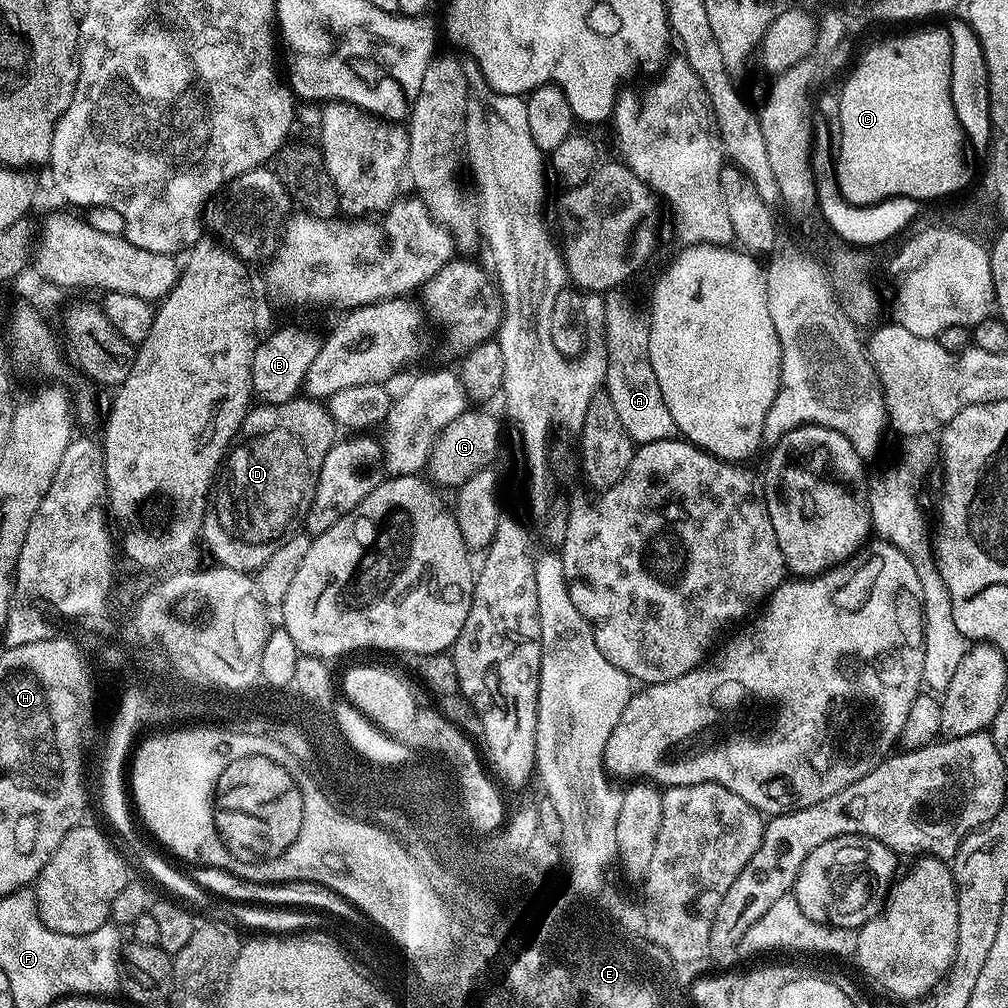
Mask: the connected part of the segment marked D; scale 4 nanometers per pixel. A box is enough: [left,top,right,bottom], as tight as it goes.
[202,398,338,573]

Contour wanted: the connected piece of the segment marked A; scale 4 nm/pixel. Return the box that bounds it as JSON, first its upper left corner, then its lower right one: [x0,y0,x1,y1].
[602,290,677,445]

